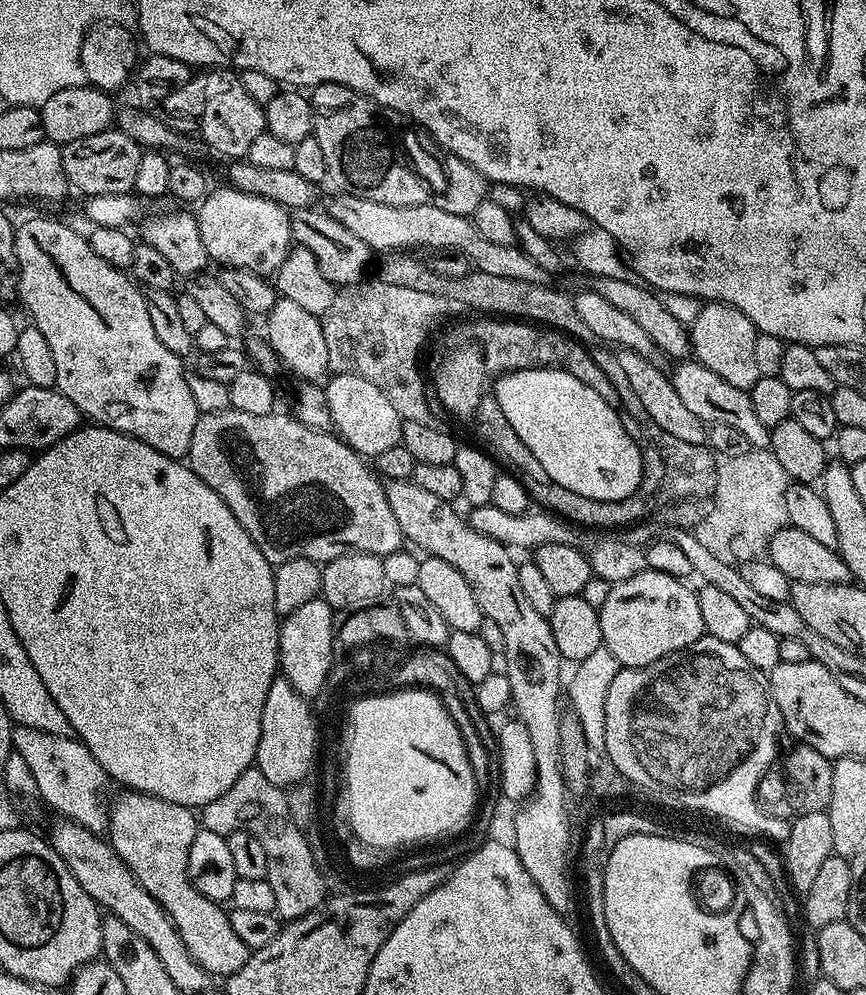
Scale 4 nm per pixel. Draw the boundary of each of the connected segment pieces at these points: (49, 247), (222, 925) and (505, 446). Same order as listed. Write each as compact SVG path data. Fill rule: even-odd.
M36 216L21 224L19 221L15 229L18 296L24 299L32 315L31 323L42 330L54 353L54 386L78 406L81 417L88 419L89 416L93 425L125 432L146 442L146 446L154 446L154 450L183 461L190 450L194 426L201 413L190 394L185 361L170 354L154 334L140 285L125 269L110 266L110 262L98 258L98 254L90 250L90 242L83 231L75 232L60 220Z
M124 790L121 793L116 801L111 801L106 829L107 839L118 854L118 858L122 858L122 862L126 862L126 866L132 871L134 878L138 878L138 882L146 890L146 894L150 894L150 898L154 898L154 902L158 902L158 906L162 906L162 910L166 910L166 914L174 922L182 942L186 944L186 950L190 950L194 962L198 962L216 978L227 978L238 970L242 970L242 966L246 966L250 955L246 942L242 942L242 938L238 938L238 934L234 934L228 912L220 909L223 907L217 901L202 898L202 894L198 894L198 890L194 890L188 877L190 842L194 842L198 831L197 813L186 806L166 802L162 798L151 796L145 792Z
M486 396L481 402L476 415L477 422L477 443L496 461L499 467L520 478L521 482L527 486L529 495L535 499L541 509L555 514L559 519L571 522L576 526L589 524L592 528L616 528L619 524L630 524L640 520L647 514L648 508L644 505L642 496L638 494L627 496L622 500L583 498L580 494L574 494L562 486L551 483L542 468L542 464L534 455L530 454L529 447L522 442L514 428L507 422L506 416L502 414L493 397Z

